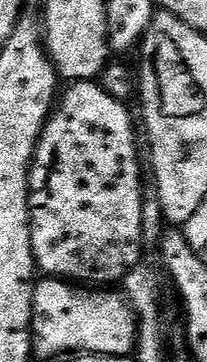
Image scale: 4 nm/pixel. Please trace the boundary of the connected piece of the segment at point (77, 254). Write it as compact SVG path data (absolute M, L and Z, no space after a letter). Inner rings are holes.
M96 81L73 82L70 90L60 95L55 109L50 113L45 131L37 145L37 154L33 158L33 169L29 171L29 211L31 212L31 244L37 261L38 271L50 278L68 280L74 284L117 284L139 266L142 261L141 250L141 171L143 163L137 159L137 134L133 131L133 118L129 115L129 106L107 96Z

